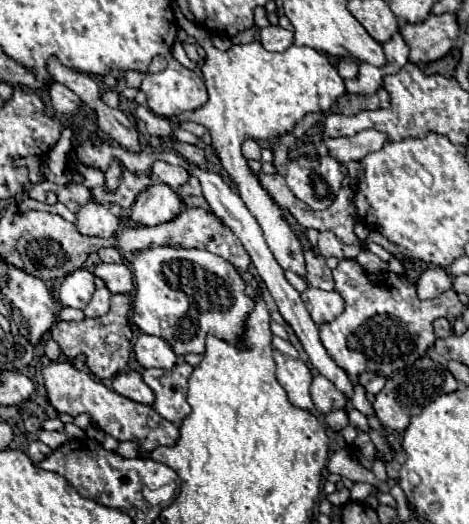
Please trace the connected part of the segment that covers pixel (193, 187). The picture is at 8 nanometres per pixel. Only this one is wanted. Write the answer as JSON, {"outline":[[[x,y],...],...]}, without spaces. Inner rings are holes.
{"outline":[[[190,177],[180,189],[176,190],[176,193],[180,195],[180,197],[188,197],[188,195],[200,195],[200,183],[194,179],[194,177]]]}

